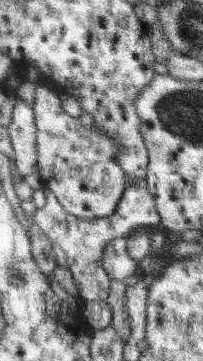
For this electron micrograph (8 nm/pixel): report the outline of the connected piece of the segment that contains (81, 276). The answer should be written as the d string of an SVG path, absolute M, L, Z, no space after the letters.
M135 180L135 185L127 184L117 208L113 211L111 216L98 218L98 219L85 219L69 214L56 199L52 190L45 188L46 203L41 208L37 207L35 213L30 215L31 223L38 226L41 232L47 235L47 238L52 242L52 247L56 256L56 264L59 267L68 269L72 274L75 281L76 288L78 289L77 297L81 298L84 302L94 300L105 300L111 290L111 279L108 274L102 269L102 258L105 247L116 238L126 238L135 233L143 226L157 226L160 224L160 216L157 214L155 203L152 194L148 191L144 180Z

